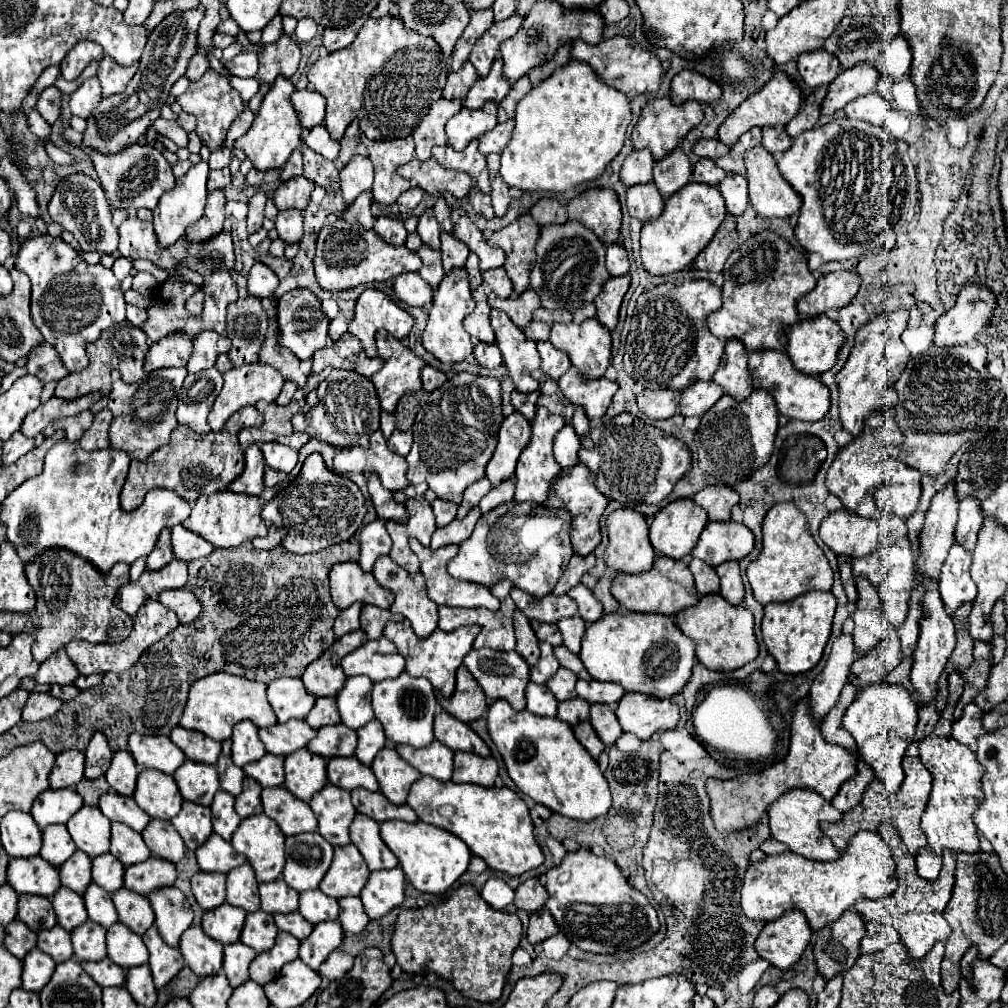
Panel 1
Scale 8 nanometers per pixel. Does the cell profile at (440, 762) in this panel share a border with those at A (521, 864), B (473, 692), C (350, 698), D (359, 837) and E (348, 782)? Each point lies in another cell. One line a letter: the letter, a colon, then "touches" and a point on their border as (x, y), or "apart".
A: touches (435, 778)
B: apart
C: apart
D: apart
E: apart

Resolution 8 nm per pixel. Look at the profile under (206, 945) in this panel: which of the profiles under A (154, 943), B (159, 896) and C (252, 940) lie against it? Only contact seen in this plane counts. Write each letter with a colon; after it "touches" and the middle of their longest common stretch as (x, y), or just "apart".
A: touches (182, 956)
B: touches (181, 934)
C: apart

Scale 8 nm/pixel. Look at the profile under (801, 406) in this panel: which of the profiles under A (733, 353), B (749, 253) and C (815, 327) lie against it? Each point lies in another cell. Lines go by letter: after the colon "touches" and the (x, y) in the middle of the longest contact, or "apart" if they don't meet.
A: touches (748, 370)
B: touches (768, 348)
C: touches (797, 368)

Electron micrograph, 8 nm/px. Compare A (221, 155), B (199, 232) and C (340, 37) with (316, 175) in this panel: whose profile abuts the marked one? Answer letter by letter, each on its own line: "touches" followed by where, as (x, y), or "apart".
A: apart
B: apart
C: apart

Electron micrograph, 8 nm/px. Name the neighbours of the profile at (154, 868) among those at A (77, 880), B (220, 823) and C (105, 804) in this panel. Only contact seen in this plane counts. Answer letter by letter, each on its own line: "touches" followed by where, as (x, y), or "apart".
A: apart
B: apart
C: apart

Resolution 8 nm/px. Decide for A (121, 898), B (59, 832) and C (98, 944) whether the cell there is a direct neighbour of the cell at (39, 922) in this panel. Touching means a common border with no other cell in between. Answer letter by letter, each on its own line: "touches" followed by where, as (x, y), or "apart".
A: apart
B: apart
C: apart

